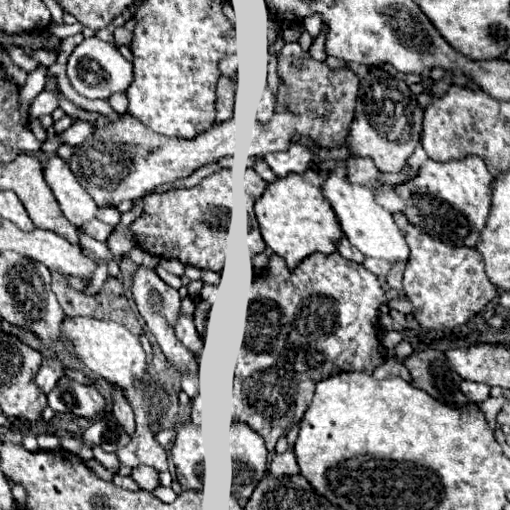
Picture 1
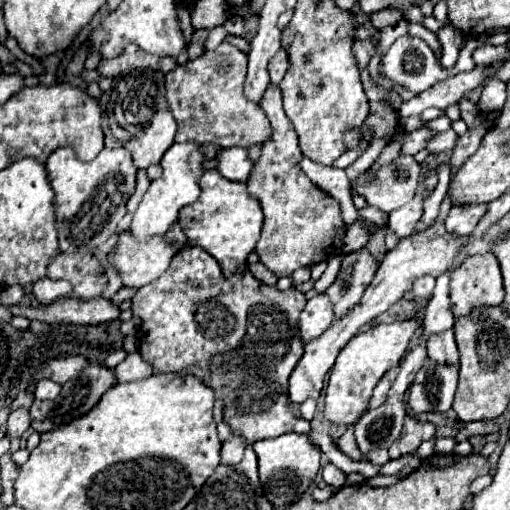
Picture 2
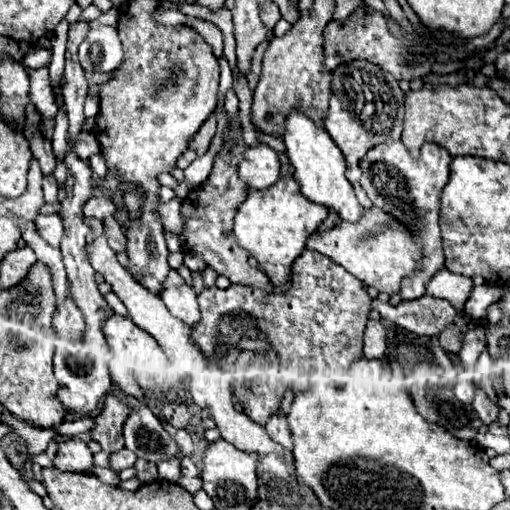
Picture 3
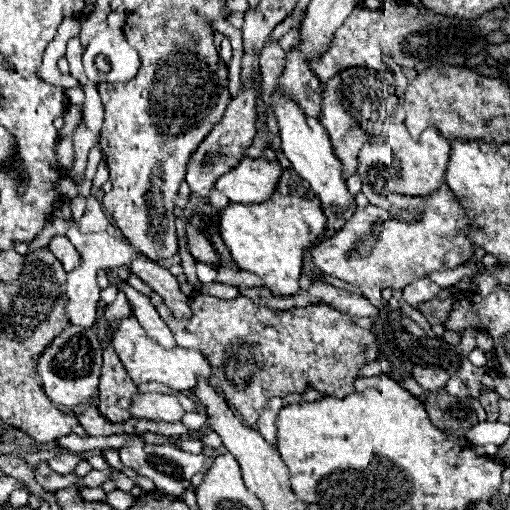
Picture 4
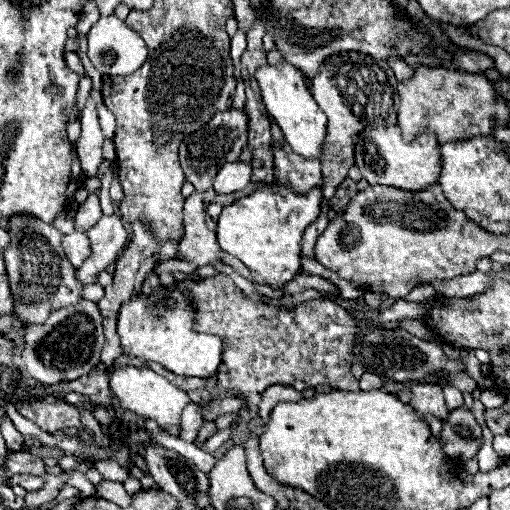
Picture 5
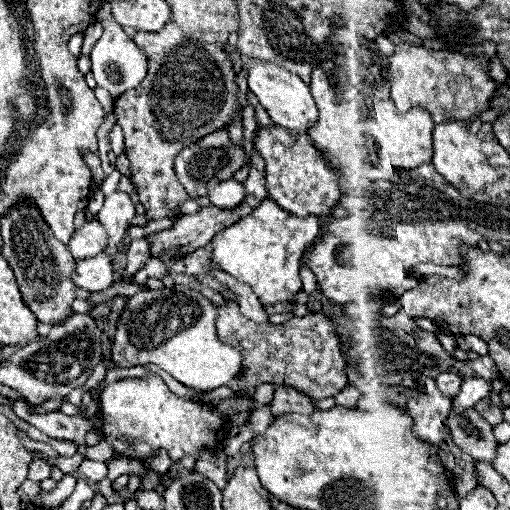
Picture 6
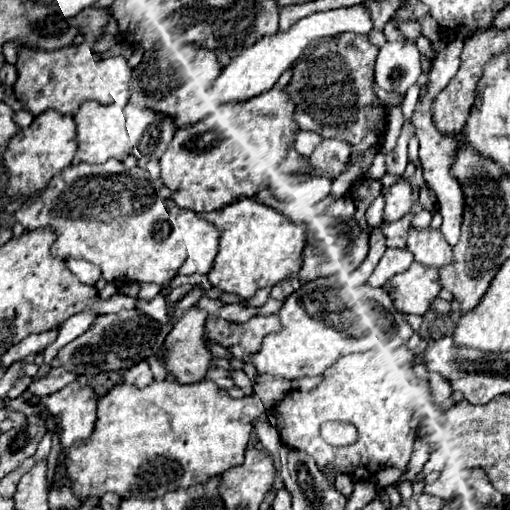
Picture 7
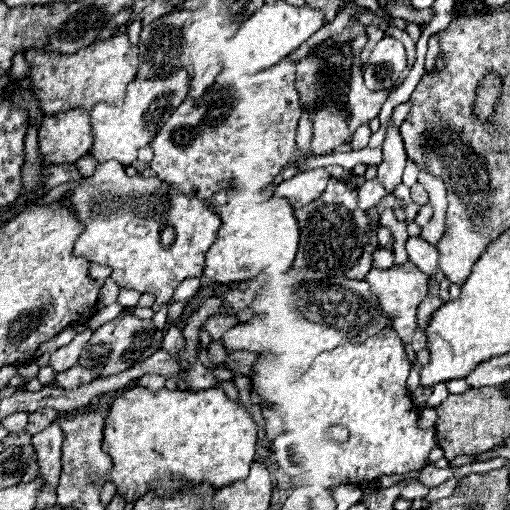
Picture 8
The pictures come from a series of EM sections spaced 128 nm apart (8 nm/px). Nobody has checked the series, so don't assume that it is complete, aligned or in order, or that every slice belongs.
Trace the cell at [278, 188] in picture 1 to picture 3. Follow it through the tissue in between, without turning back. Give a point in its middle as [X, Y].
[273, 225]

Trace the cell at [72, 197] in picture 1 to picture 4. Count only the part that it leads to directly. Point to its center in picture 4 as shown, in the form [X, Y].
[157, 277]

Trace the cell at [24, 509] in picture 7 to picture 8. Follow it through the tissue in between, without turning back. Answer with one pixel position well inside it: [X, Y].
[48, 445]

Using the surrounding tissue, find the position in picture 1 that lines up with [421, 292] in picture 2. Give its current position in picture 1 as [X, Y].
[75, 292]

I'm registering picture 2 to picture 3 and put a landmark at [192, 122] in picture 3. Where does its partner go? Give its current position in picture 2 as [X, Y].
[313, 122]

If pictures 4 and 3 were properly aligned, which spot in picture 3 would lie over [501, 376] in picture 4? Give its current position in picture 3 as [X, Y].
[504, 385]

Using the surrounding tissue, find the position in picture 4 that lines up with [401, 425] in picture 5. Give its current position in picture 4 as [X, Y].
[402, 415]

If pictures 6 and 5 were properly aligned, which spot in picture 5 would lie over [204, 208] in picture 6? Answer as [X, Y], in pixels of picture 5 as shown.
[202, 194]

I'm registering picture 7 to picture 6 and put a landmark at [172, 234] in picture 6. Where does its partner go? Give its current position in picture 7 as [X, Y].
[345, 235]

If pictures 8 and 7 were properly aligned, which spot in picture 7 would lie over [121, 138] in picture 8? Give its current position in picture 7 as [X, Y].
[115, 130]

